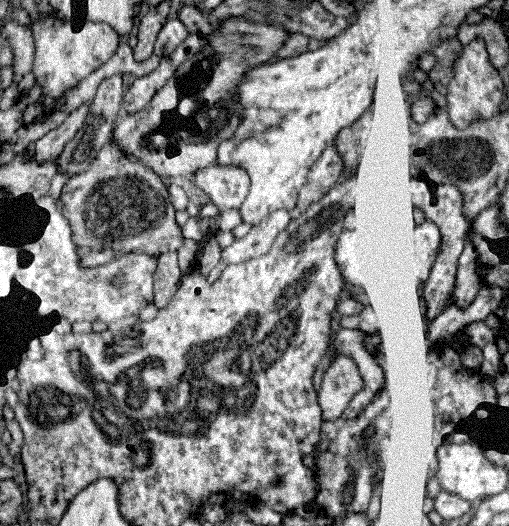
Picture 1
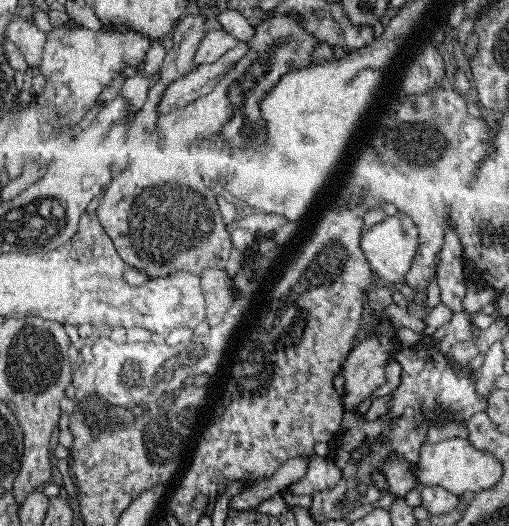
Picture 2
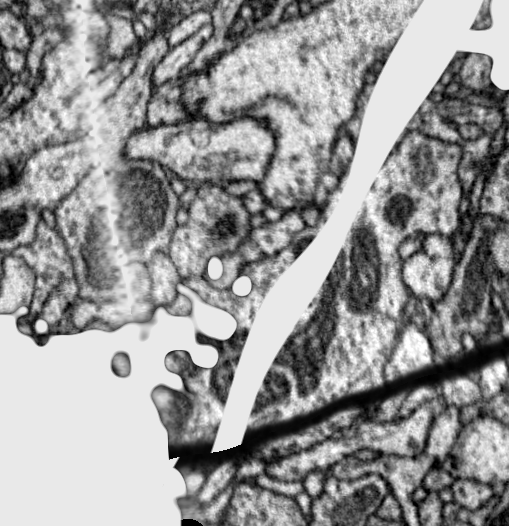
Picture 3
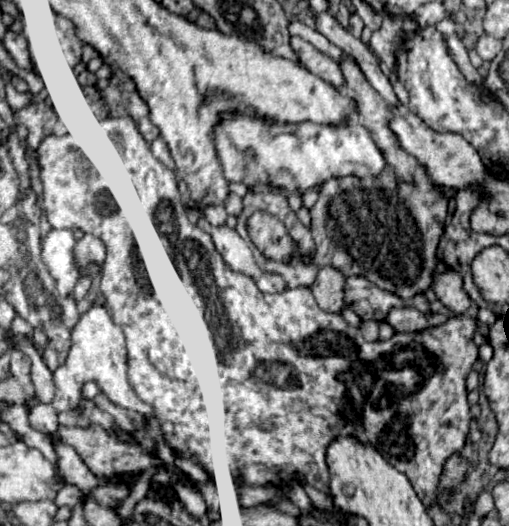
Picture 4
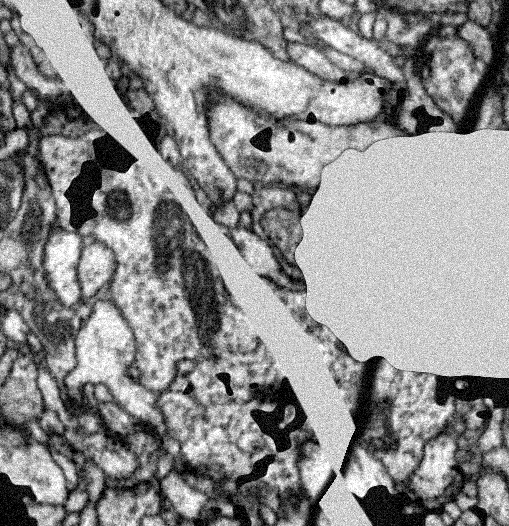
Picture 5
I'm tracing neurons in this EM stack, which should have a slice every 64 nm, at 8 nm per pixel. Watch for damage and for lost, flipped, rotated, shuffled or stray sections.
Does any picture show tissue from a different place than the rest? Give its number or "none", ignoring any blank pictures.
none

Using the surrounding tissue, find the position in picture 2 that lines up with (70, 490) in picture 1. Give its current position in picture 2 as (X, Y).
(120, 505)

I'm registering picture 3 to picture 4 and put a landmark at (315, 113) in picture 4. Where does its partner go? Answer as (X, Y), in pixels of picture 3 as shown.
(185, 104)

